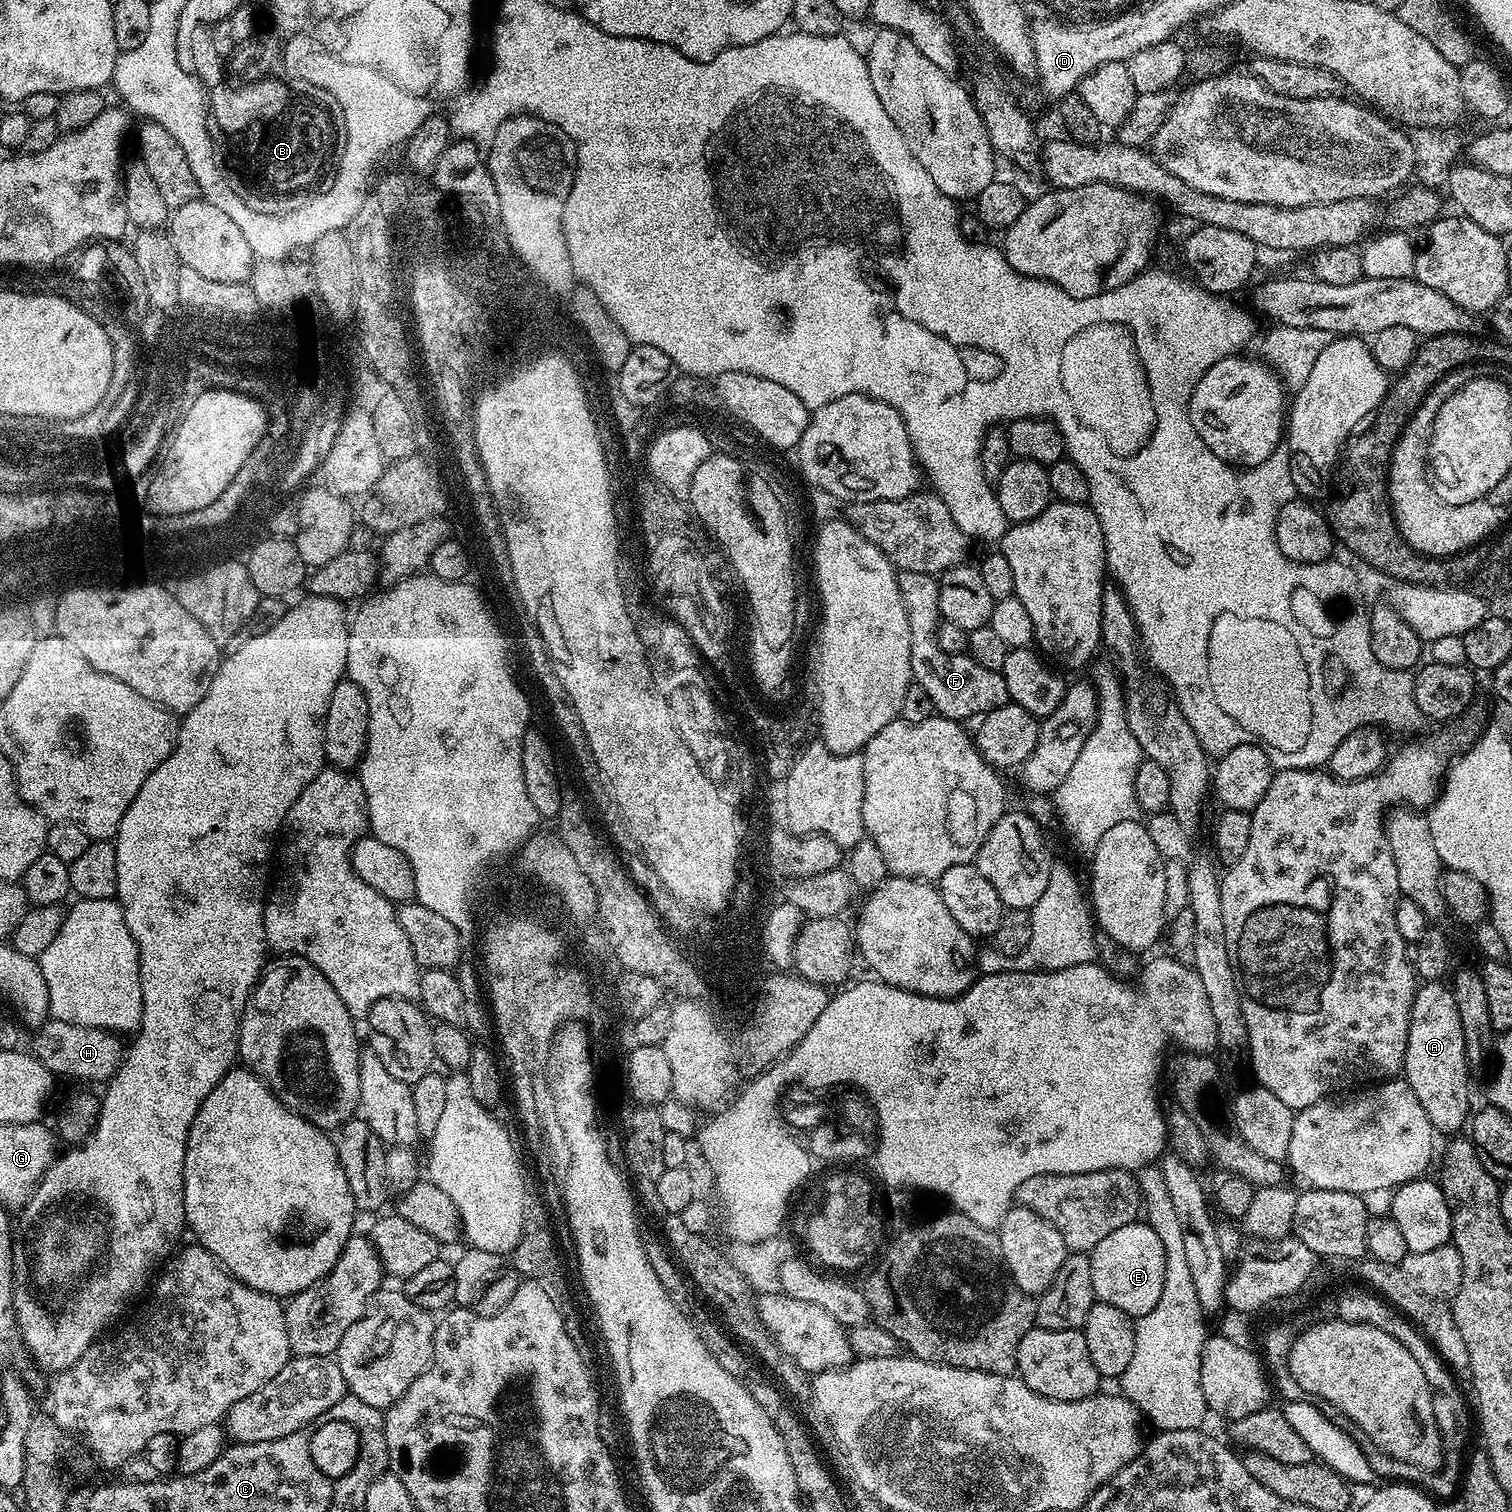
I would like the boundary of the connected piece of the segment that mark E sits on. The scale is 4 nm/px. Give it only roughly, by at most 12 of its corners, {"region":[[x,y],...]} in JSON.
{"region":[[1146,1222],[1106,1234],[1090,1252],[1099,1303],[1150,1314],[1166,1254]]}

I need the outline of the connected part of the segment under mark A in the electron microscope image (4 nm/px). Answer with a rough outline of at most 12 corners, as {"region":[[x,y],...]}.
{"region":[[1416,989],[1403,1079],[1437,1133],[1473,1111],[1458,1002]]}

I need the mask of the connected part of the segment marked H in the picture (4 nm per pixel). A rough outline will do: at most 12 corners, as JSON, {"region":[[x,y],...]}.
{"region":[[49,1018],[31,1055],[57,1077],[112,1079],[125,1041]]}

